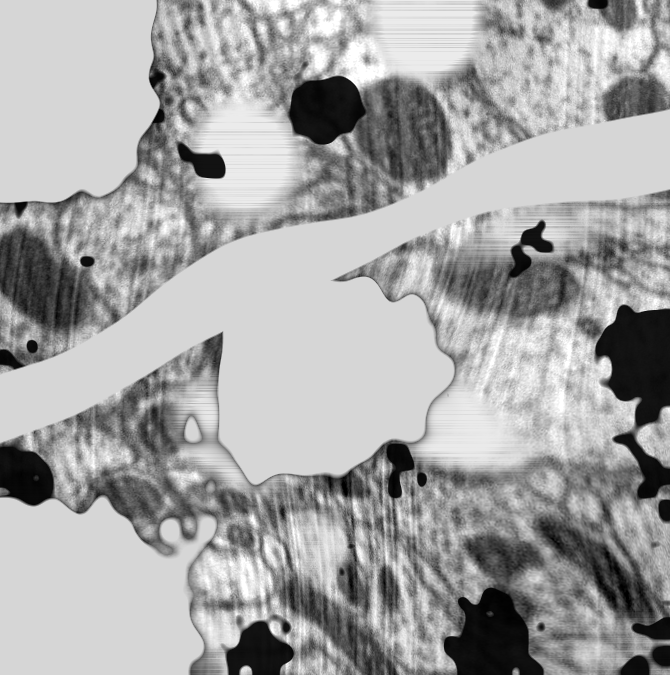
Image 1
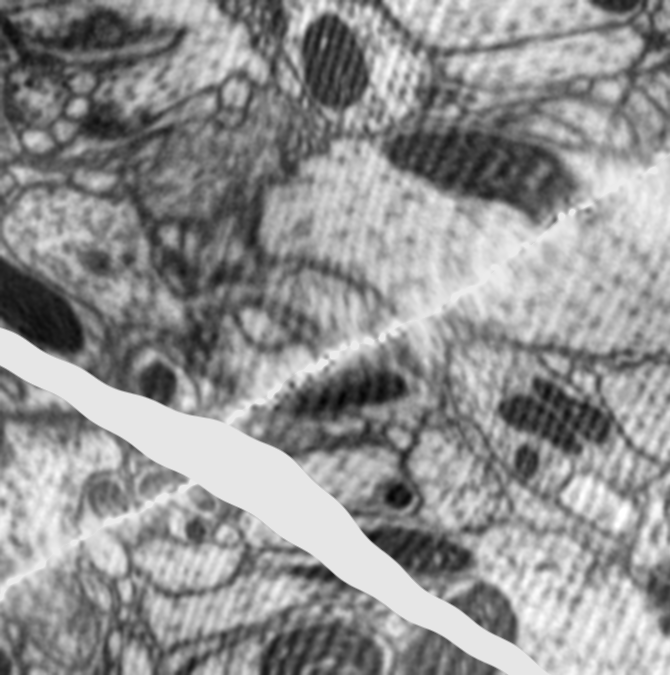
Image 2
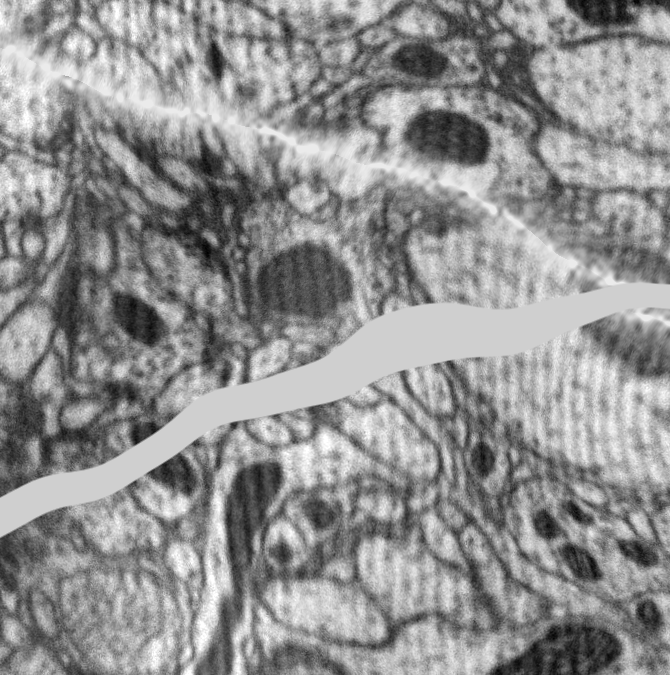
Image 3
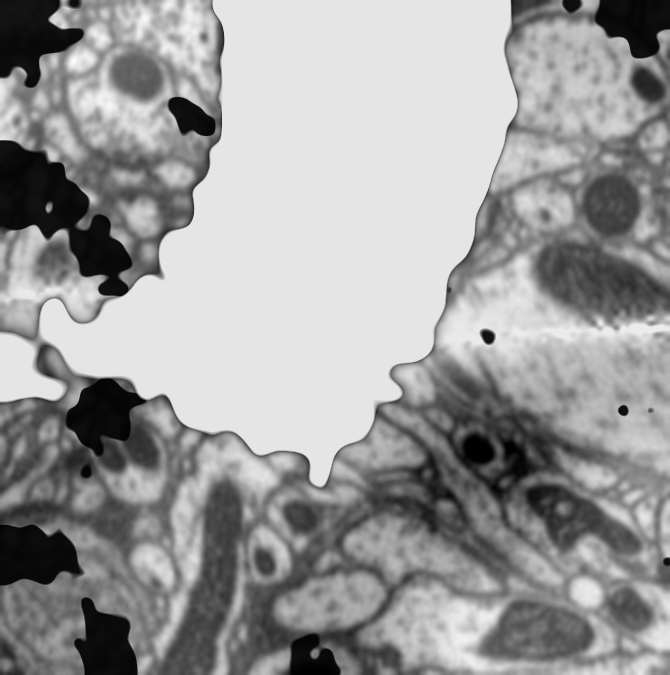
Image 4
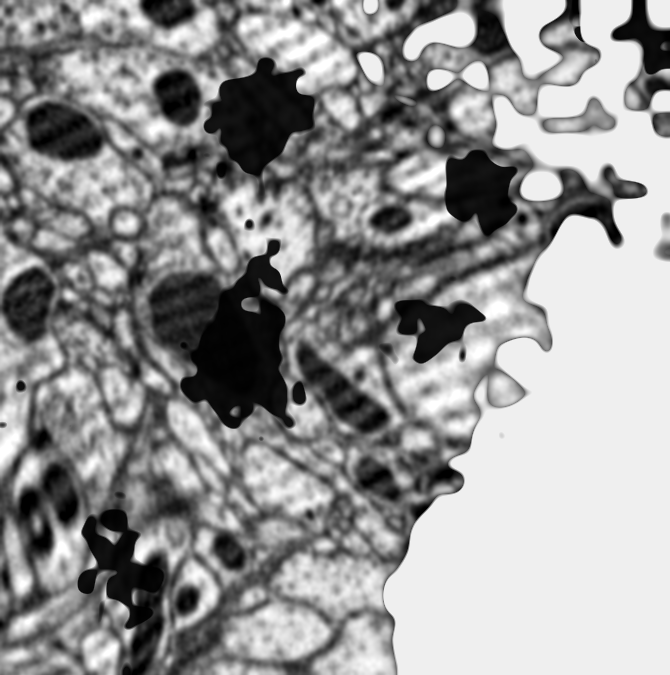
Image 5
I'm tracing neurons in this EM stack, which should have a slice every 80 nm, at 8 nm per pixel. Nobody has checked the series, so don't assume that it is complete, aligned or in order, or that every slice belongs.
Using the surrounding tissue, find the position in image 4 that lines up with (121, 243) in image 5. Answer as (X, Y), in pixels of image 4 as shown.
(180, 200)

